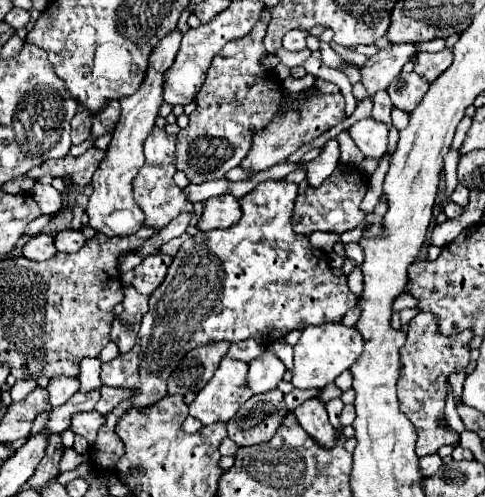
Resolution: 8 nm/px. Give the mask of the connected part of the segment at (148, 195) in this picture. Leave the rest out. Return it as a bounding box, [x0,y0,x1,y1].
[134,127,194,231]

